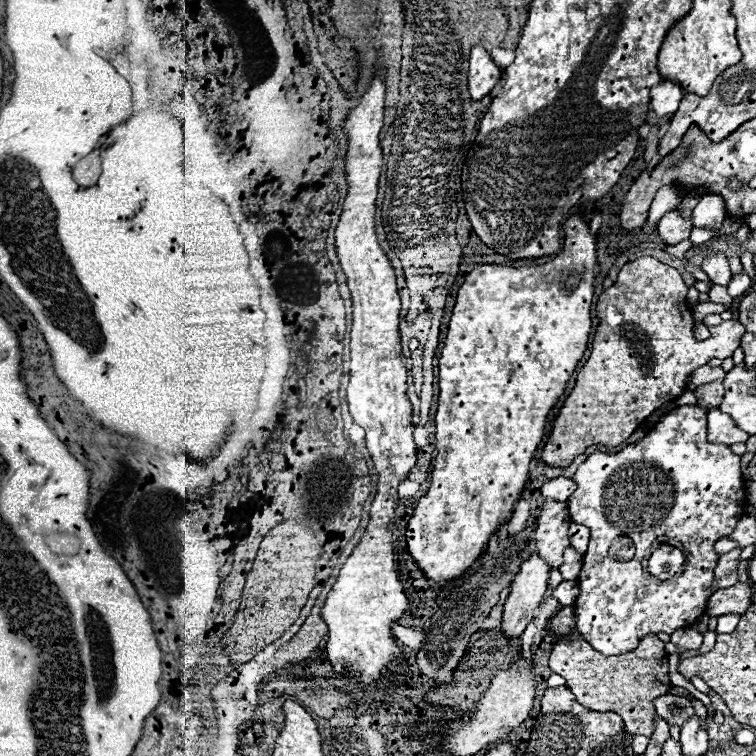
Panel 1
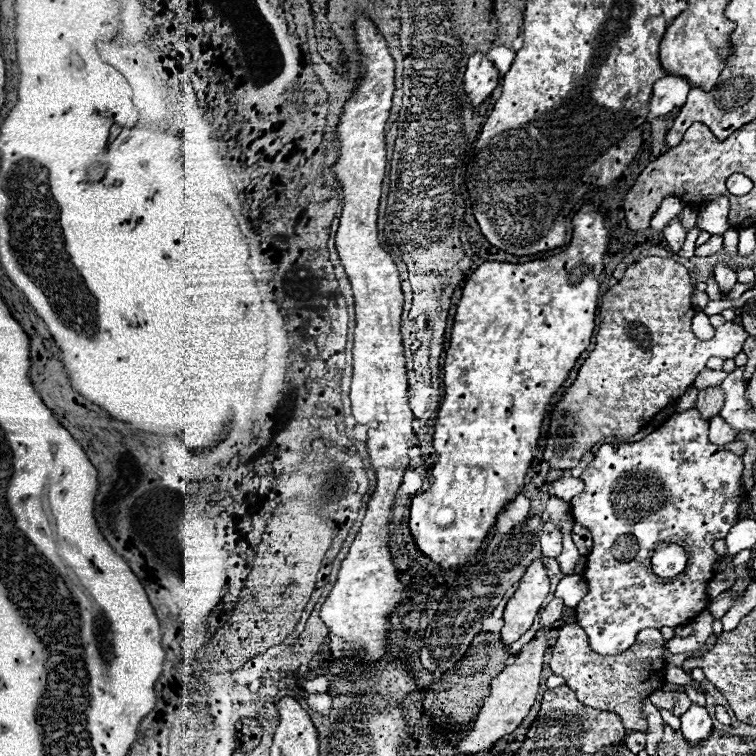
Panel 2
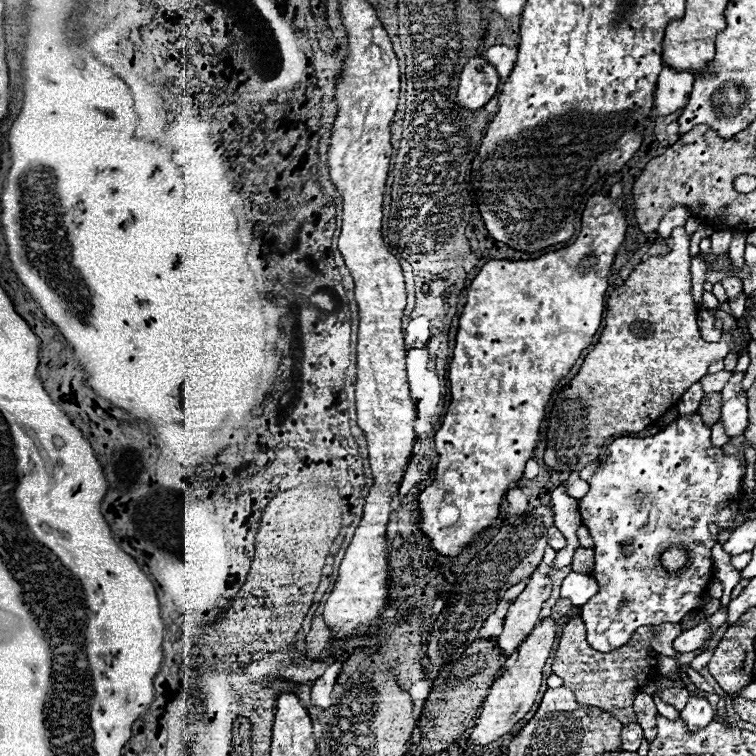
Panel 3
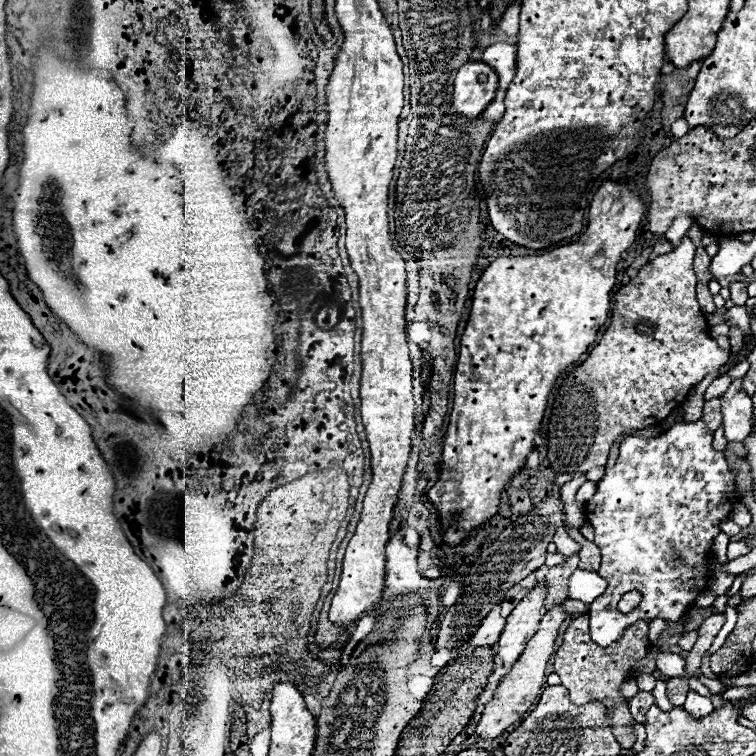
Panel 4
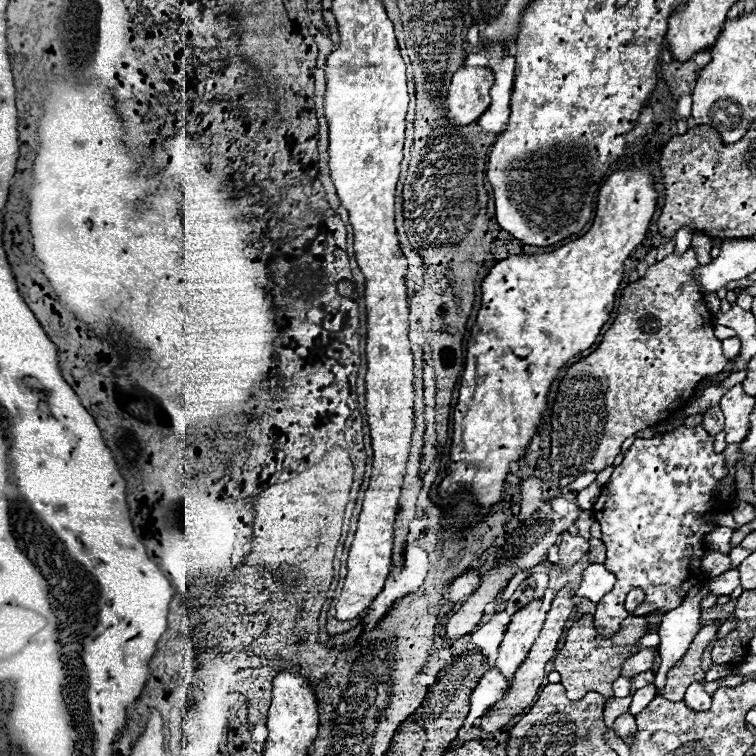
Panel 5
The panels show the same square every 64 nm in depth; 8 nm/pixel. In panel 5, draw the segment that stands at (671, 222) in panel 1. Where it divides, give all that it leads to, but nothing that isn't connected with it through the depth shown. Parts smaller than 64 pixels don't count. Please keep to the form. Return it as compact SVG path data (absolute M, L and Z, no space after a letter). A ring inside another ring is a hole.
M694 250L684 256L670 254L648 268L648 272L622 290L618 316L604 334L598 348L578 360L564 374L552 414L552 452L550 462L560 476L578 476L584 472L600 472L614 464L620 446L628 436L656 426L670 412L682 408L694 388L704 378L712 378L724 370L727 359L722 354L722 342L714 336L712 316L702 300L702 292L692 278L692 268L698 266Z

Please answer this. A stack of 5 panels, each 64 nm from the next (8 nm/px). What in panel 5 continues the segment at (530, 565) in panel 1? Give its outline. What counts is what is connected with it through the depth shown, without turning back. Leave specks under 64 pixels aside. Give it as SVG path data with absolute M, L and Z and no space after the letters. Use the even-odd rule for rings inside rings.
M534 600L528 606L520 608L512 616L512 622L508 624L508 630L504 634L504 640L498 650L498 660L496 660L496 668L508 680L508 684L510 680L514 680L514 672L524 662L534 640L542 632L546 614L540 612L540 604L542 604L540 600Z

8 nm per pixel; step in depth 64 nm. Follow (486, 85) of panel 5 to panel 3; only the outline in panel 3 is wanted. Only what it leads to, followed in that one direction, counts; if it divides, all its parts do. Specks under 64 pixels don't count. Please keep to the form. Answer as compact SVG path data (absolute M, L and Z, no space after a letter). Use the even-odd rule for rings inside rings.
M482 56L470 58L460 72L458 106L468 112L482 110L498 92L498 82L500 80L492 64L488 64Z

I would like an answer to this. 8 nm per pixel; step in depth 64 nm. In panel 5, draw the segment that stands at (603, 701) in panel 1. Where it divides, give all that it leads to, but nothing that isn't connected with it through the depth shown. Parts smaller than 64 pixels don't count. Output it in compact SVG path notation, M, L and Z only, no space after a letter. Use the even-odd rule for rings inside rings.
M584 614L578 622L574 622L572 628L568 630L566 644L562 646L562 650L558 652L558 656L554 660L554 668L562 676L562 684L568 692L568 698L570 700L580 700L590 690L600 692L606 700L612 698L614 696L612 682L620 676L620 666L624 664L624 660L640 650L640 648L634 648L634 644L644 634L646 634L646 618L644 616L626 618L622 622L622 626L618 628L618 632L614 632L608 638L602 638L596 632L592 614Z

